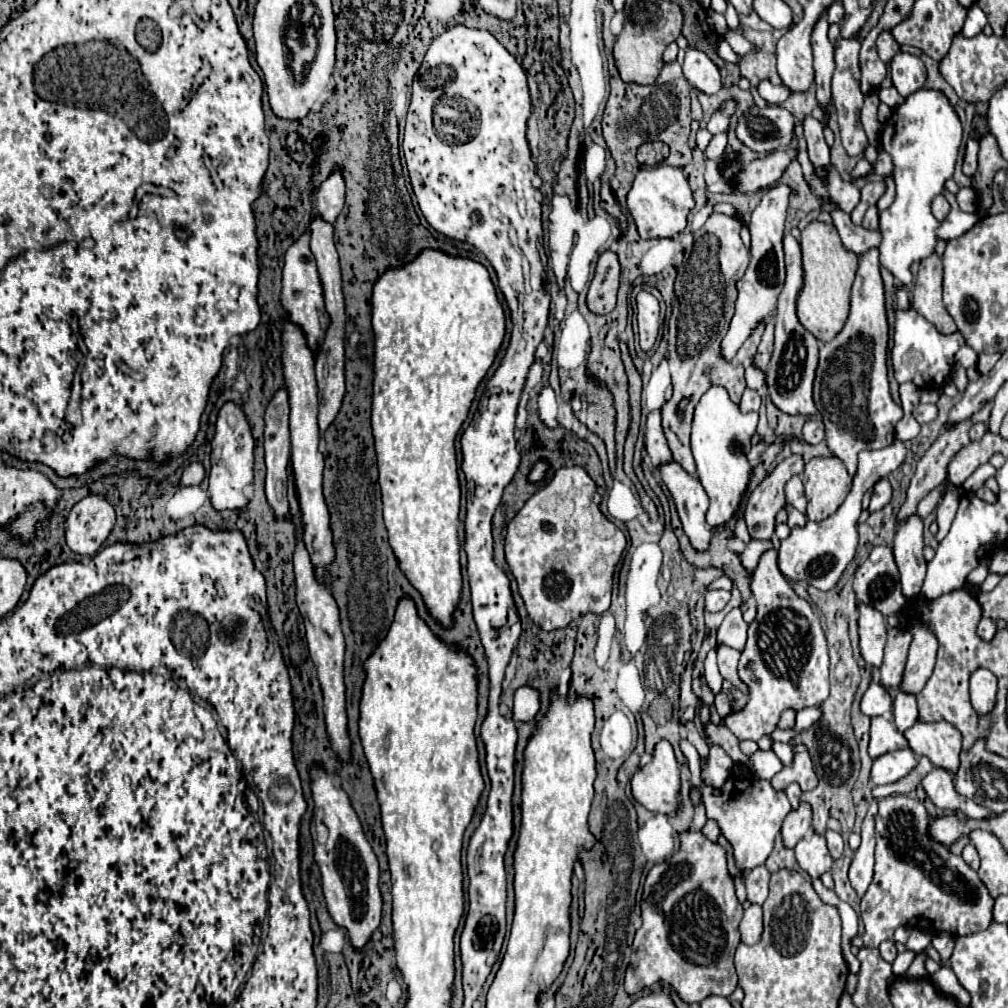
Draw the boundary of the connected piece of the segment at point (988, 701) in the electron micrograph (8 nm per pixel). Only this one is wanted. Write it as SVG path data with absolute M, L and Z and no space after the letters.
M977 668L971 674L971 704L979 716L987 716L995 708L997 698L997 678L987 668Z

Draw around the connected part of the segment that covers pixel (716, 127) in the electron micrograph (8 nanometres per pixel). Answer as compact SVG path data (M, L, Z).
M727 102L723 110L719 110L719 112L715 112L715 114L711 116L711 120L709 120L709 124L707 124L707 130L709 130L711 134L721 134L721 132L725 132L725 130L727 130L727 124L729 124L727 118L729 118L731 110L733 110L733 102Z

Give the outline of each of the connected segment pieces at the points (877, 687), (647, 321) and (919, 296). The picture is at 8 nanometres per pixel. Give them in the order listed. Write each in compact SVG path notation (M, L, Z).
M871 682L867 692L861 698L861 712L869 718L883 716L883 714L891 712L891 704L893 704L893 700L891 700L887 688L879 682Z
M641 290L637 294L637 322L639 322L639 344L643 352L649 352L655 344L661 316L659 316L659 302L653 294Z
M931 254L929 258L921 260L913 290L913 306L923 318L935 324L943 334L951 334L957 330L957 326L941 300L941 280L943 280L941 258L937 254Z

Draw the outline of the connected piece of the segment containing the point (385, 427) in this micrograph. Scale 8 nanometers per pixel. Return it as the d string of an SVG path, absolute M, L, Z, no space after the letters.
M425 248L413 262L387 268L373 284L371 306L375 334L371 428L389 544L405 576L423 594L431 616L443 626L449 626L451 614L461 598L461 546L457 538L461 486L455 438L469 416L479 382L493 366L505 340L505 310L483 264L471 258L451 256L437 248Z

